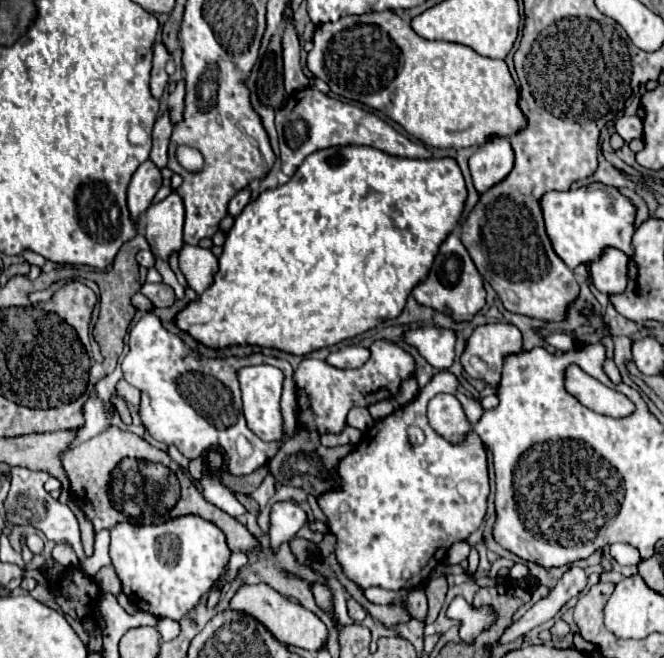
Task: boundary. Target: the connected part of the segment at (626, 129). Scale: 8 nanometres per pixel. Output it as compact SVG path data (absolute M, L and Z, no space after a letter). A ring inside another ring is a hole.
M623 116L615 122L617 134L625 140L631 142L633 138L643 138L643 122L637 116Z

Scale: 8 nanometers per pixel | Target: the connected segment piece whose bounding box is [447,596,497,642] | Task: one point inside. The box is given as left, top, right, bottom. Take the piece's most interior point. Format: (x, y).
(473, 621)

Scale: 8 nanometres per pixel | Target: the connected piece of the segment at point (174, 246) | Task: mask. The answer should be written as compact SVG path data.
M177 192L167 196L163 202L149 206L145 212L145 238L155 258L169 260L173 252L183 248L183 216L185 206Z

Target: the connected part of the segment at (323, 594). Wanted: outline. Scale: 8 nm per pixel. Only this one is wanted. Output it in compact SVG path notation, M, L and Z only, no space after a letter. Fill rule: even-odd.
M315 584L313 586L313 594L315 594L315 600L317 600L317 604L321 608L331 610L331 590L325 584Z

